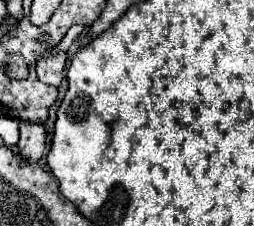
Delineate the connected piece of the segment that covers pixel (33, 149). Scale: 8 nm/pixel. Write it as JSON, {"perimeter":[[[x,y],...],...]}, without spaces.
{"perimeter":[[[20,123],[20,125],[24,125],[24,133],[20,135],[18,141],[18,155],[28,163],[36,163],[46,147],[46,127],[28,125],[28,123]]]}

